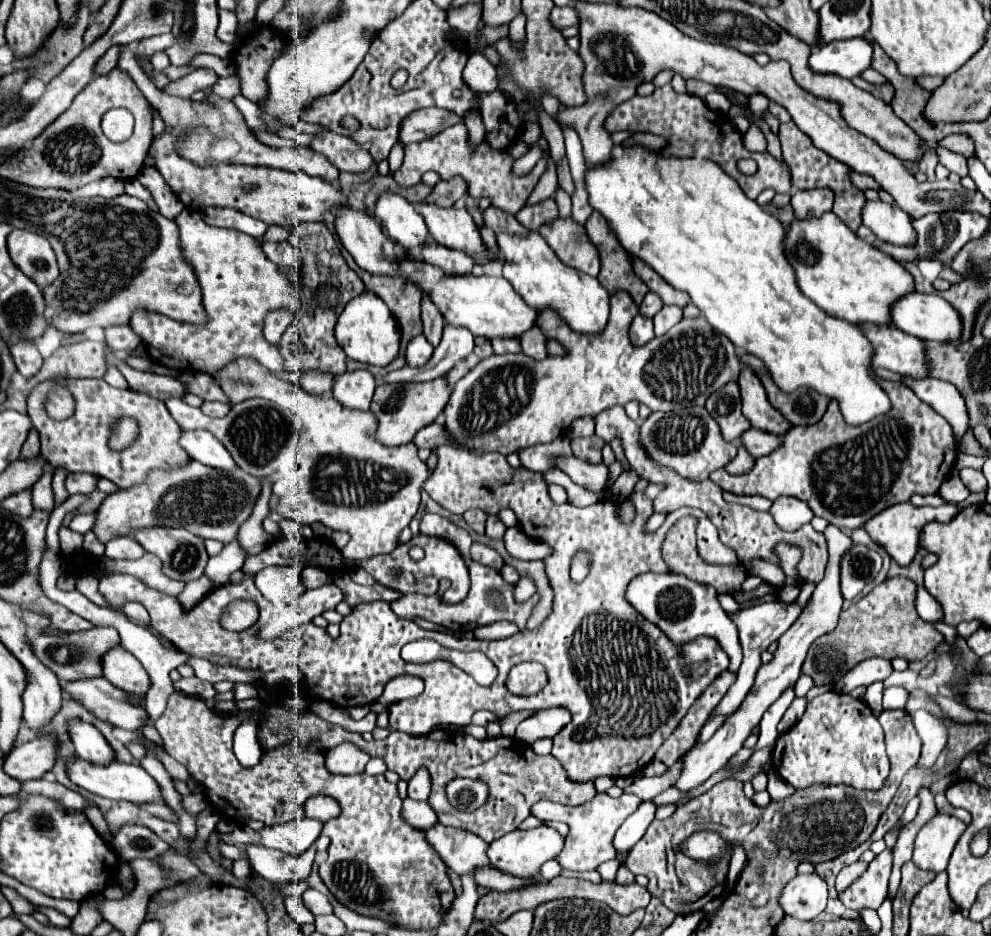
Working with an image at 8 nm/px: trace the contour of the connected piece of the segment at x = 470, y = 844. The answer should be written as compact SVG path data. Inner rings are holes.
M435 823L433 827L423 829L423 833L425 841L439 853L441 861L459 875L473 873L479 865L491 865L485 855L487 843L469 831Z

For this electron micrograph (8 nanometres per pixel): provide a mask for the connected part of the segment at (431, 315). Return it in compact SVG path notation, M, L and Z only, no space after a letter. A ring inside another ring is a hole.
M423 291L423 299L421 299L421 319L423 319L423 335L427 337L427 341L437 347L437 343L441 341L441 333L443 333L443 325L445 319L441 315L441 311L433 305L433 301L429 299L429 295Z

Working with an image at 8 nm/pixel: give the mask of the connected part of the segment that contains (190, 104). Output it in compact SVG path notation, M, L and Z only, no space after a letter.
M119 45L121 53L119 53L119 63L117 67L131 75L131 79L135 81L135 85L141 89L141 93L145 95L145 99L155 107L159 109L163 121L165 121L165 127L171 129L171 133L177 133L181 135L185 129L189 129L189 137L185 137L181 143L179 143L179 153L185 155L187 159L191 159L193 163L197 165L217 165L217 163L241 163L241 165L263 165L263 167L275 167L275 169L287 169L287 171L303 171L307 175L313 175L313 177L327 177L331 179L333 185L337 185L337 179L339 179L339 171L321 159L319 153L307 149L307 147L283 147L283 149L277 149L277 147L269 147L269 145L263 145L259 143L255 137L253 137L253 131L245 125L245 121L241 119L241 113L237 111L237 107L219 97L217 93L213 93L213 89L207 91L207 101L186 101L182 98L162 93L153 81L147 79L147 75L143 73L143 69L137 65L137 59L135 55L131 55L131 49L127 45Z

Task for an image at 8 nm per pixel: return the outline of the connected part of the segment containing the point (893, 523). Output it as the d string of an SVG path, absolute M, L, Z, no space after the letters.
M901 503L897 507L889 507L889 509L881 511L881 515L875 515L873 519L869 519L869 523L865 523L865 531L871 535L871 539L877 545L881 545L889 553L889 557L897 565L907 567L919 549L921 527L925 527L931 521L949 523L957 513L959 513L957 505L951 505L951 503L947 503L945 507L913 507L913 503Z

